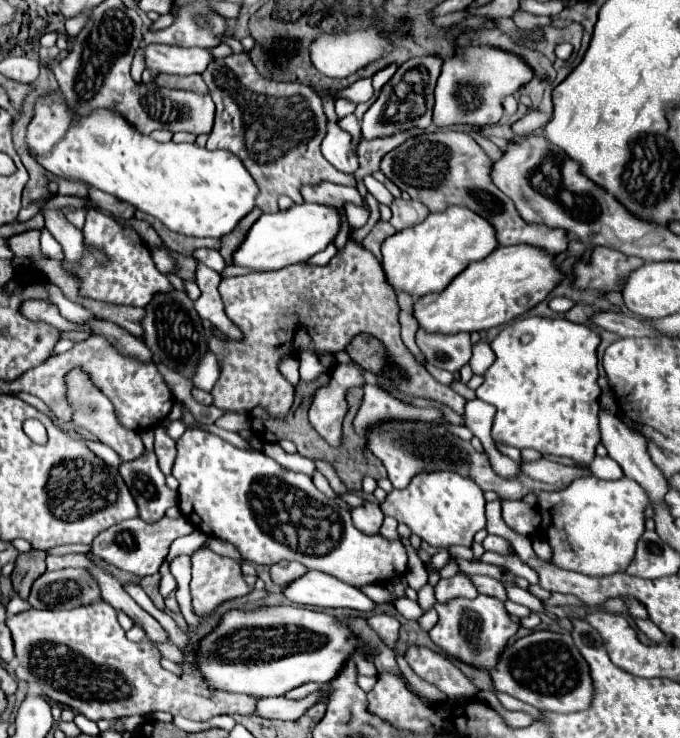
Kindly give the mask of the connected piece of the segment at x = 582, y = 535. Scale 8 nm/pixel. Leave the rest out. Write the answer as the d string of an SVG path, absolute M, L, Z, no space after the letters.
M588 476L576 478L564 490L536 492L536 496L536 508L542 516L540 530L554 550L554 566L588 576L610 576L628 568L634 558L636 542L644 532L644 508L650 506L648 496L638 482L630 478L600 480Z

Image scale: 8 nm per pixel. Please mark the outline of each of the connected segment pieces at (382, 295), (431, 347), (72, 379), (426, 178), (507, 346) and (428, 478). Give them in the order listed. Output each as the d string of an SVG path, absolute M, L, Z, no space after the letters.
M348 242L346 248L342 252L338 252L326 266L292 264L292 266L286 266L286 268L276 270L276 272L256 272L256 274L246 274L246 276L222 278L220 296L222 296L228 318L244 332L242 342L234 342L234 340L222 342L214 334L210 334L210 350L216 354L216 358L222 364L222 374L212 388L212 396L214 396L212 404L216 408L220 408L222 412L248 414L254 406L264 406L270 416L284 416L292 406L294 386L282 378L282 374L278 372L278 362L286 354L292 354L294 346L296 346L296 354L304 348L310 348L316 354L340 352L348 346L348 342L354 334L364 332L364 334L372 334L378 340L382 340L388 354L390 354L390 360L394 362L394 366L398 366L400 370L406 370L406 376L400 378L398 382L392 382L392 380L380 376L382 382L386 382L388 386L396 386L400 392L404 392L412 398L438 400L438 402L450 406L460 416L464 414L466 400L460 394L456 394L450 386L436 382L424 370L424 366L418 364L414 356L410 356L410 350L406 350L406 346L400 338L400 324L398 324L398 310L400 308L396 302L396 292L386 282L386 276L384 276L380 262L370 252L366 252L360 244Z
M418 328L416 344L426 362L448 372L460 370L472 356L470 334L426 334L426 330Z
M72 370L66 380L68 380L68 400L74 404L72 422L86 428L86 430L90 430L94 436L98 436L100 442L110 446L112 450L116 450L124 462L130 462L130 460L142 456L144 444L140 440L140 434L134 434L134 430L126 430L126 428L120 426L120 422L118 422L118 418L114 414L112 402L100 390L96 390L90 384L90 378L86 374L80 374L78 370Z
M426 132L418 134L416 138L406 140L398 148L390 150L382 158L380 170L390 178L402 192L408 192L414 200L424 202L430 212L442 212L452 204L466 206L486 218L498 234L498 242L502 246L510 244L532 244L538 248L548 250L550 254L560 254L568 248L566 232L560 228L546 228L546 226L530 226L526 224L514 202L498 190L490 178L492 160L486 152L466 134L466 132Z
M530 316L524 320L516 320L508 324L492 342L490 348L496 354L494 364L484 374L484 384L476 390L476 396L496 408L492 438L502 444L510 444L516 448L534 448L542 454L566 456L572 458L578 466L590 466L594 458L594 448L600 442L598 430L598 358L596 348L600 344L600 336L584 326L574 324L566 318L544 318Z
M422 472L408 488L392 490L380 508L386 516L394 516L398 522L408 524L410 530L430 546L448 548L458 544L470 548L474 534L486 526L484 504L484 492L472 480L456 472Z

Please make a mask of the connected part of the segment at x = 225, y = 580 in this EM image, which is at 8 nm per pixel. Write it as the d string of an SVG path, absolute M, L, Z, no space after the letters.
M200 548L192 556L192 580L190 580L190 592L192 592L192 606L196 616L206 618L210 616L218 606L222 606L228 600L242 598L252 592L252 588L244 582L244 576L240 572L240 564L228 556L220 556L212 552L210 548Z

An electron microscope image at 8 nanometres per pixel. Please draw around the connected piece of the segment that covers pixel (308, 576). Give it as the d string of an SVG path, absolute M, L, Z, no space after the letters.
M306 572L284 590L284 596L296 604L318 608L352 608L372 612L378 606L362 590L324 572Z

